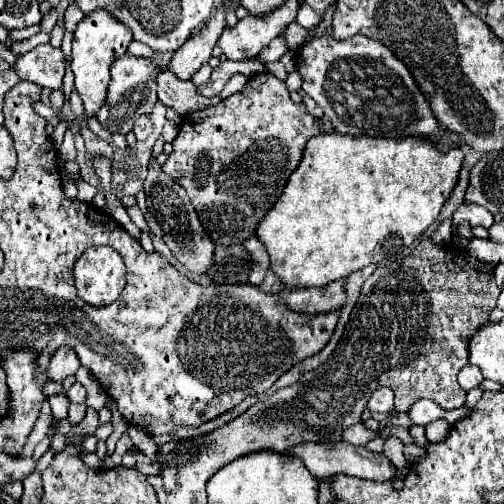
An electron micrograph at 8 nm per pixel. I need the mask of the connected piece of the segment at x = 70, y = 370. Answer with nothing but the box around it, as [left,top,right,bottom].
[47,346,79,384]

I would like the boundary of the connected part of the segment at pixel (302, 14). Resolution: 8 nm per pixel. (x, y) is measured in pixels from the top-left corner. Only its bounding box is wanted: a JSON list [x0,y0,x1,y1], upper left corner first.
[297,4,321,30]

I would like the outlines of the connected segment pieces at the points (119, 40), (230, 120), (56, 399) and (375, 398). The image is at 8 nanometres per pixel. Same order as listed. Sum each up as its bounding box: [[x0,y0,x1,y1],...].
[[71,10,131,116],[163,72,321,244],[48,394,70,420],[367,386,393,414]]

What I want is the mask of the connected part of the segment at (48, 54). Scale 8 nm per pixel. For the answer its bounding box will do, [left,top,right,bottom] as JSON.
[11,44,67,88]

